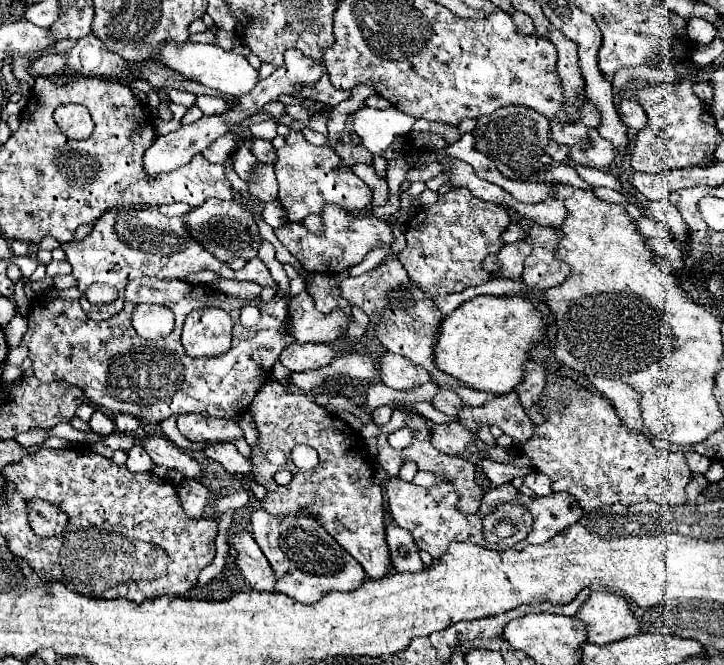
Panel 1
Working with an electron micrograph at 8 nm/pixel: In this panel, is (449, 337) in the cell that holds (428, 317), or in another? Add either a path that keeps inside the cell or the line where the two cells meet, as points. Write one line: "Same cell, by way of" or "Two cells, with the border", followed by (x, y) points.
Two cells, with the border (443, 317), (438, 342), (434, 349), (434, 363), (444, 373), (459, 379), (463, 386)

